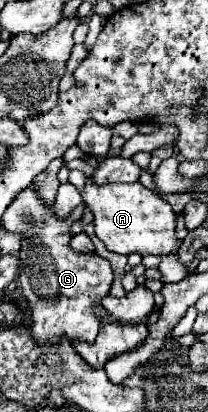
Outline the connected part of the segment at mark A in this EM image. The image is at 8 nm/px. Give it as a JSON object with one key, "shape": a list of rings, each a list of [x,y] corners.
{"shape":[[[86,178],[84,190],[80,192],[84,204],[94,214],[96,236],[106,244],[108,250],[118,254],[138,252],[146,254],[172,254],[180,248],[176,240],[176,214],[168,202],[156,196],[152,190],[144,188],[140,182],[134,184],[104,184],[98,186],[92,178]]]}

